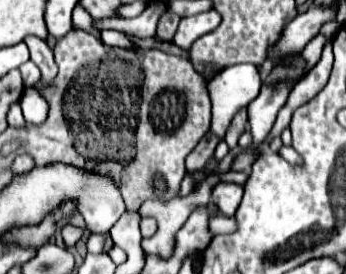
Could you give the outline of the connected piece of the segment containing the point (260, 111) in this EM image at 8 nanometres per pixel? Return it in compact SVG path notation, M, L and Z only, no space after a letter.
M280 82L280 84L274 84L274 86L262 86L256 102L250 102L248 118L250 118L250 132L254 136L254 144L248 150L258 148L260 142L266 138L266 134L272 130L276 114L284 106L292 86L294 86L292 82Z

